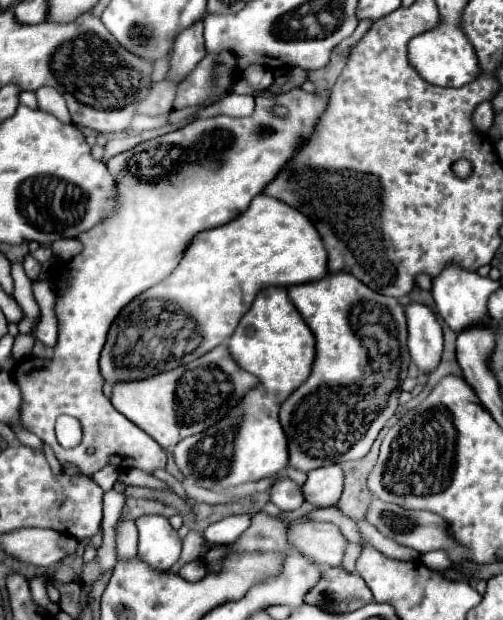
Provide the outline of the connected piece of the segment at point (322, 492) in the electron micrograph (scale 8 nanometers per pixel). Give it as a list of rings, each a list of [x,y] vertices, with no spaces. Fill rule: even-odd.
[[[341,464],[317,468],[309,472],[309,478],[303,486],[303,496],[307,502],[313,502],[321,508],[337,506],[343,484],[345,484],[345,474],[341,470]]]

